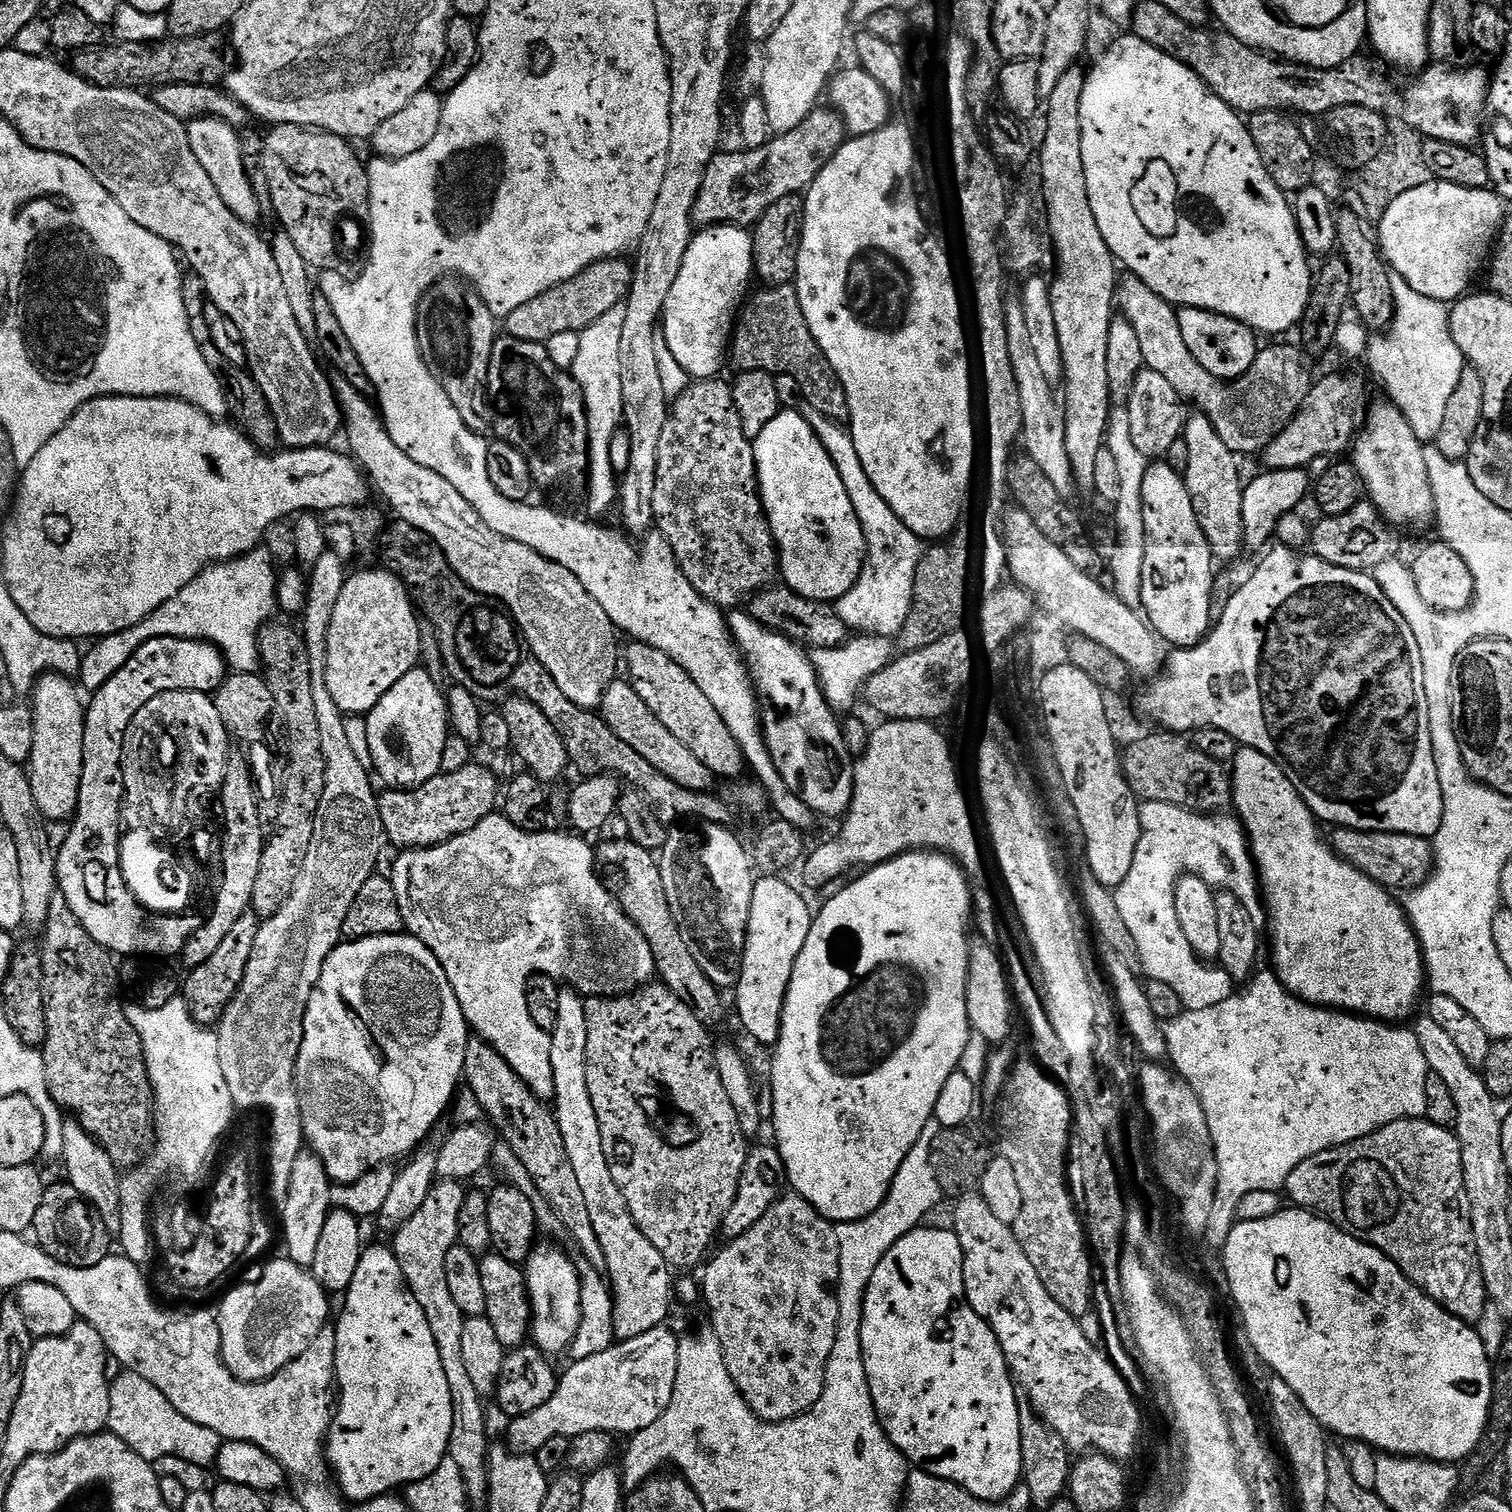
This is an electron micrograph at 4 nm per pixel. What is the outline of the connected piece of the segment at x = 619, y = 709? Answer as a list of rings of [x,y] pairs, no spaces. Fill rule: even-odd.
[[[617,678],[612,681],[600,700],[598,712],[608,723],[610,730],[614,730],[614,734],[618,734],[618,738],[622,738],[626,746],[634,746],[634,750],[638,750],[638,754],[642,754],[642,758],[646,758],[646,762],[654,766],[654,770],[666,774],[686,790],[706,792],[713,787],[712,771],[702,766],[697,756],[684,743],[678,742],[678,738],[674,738],[674,734],[670,734],[670,730],[666,730],[666,726],[662,726],[658,718],[654,718],[654,710],[650,710],[650,706],[646,706],[646,702],[638,698],[634,686],[627,679]]]

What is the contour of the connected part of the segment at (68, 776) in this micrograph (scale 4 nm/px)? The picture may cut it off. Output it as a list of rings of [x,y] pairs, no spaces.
[[[49,671],[47,674],[40,677],[40,679],[37,681],[34,687],[34,695],[36,694],[36,701],[32,702],[30,704],[31,710],[32,710],[32,754],[30,757],[30,775],[32,777],[32,789],[34,790],[34,799],[38,801],[38,810],[42,810],[42,814],[44,815],[45,820],[49,822],[55,822],[55,820],[64,820],[64,822],[71,821],[72,817],[76,815],[76,807],[78,806],[78,790],[82,786],[82,766],[84,765],[84,739],[86,738],[86,700],[83,700],[82,697],[80,697],[81,689],[78,687],[76,689],[75,679],[71,675],[61,675],[58,671]]]

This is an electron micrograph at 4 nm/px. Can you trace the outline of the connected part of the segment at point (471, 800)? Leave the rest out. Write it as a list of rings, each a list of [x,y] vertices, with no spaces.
[[[479,762],[467,764],[462,770],[445,772],[427,780],[418,788],[406,788],[403,790],[384,790],[379,793],[380,813],[382,814],[382,826],[384,835],[389,845],[397,844],[397,849],[432,848],[436,844],[444,844],[454,839],[458,834],[466,834],[466,830],[474,830],[482,818],[493,815],[498,804],[498,792],[496,796],[496,776],[488,768],[483,768]]]

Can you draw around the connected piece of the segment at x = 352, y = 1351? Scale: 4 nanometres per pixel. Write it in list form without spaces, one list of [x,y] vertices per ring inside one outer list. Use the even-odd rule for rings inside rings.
[[[384,1244],[365,1247],[354,1282],[343,1300],[344,1313],[334,1324],[338,1411],[334,1416],[336,1429],[331,1433],[328,1452],[341,1490],[352,1502],[363,1502],[395,1493],[409,1484],[419,1484],[438,1470],[452,1446],[457,1407],[446,1366],[442,1364],[436,1331],[409,1288],[400,1259],[389,1245],[388,1248]]]

